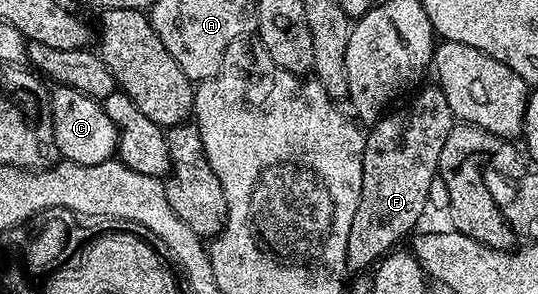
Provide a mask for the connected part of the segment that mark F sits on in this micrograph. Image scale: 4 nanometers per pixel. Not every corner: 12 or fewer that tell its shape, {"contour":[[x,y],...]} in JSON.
{"contour":[[440,86],[368,128],[345,265],[414,230],[455,126]]}

